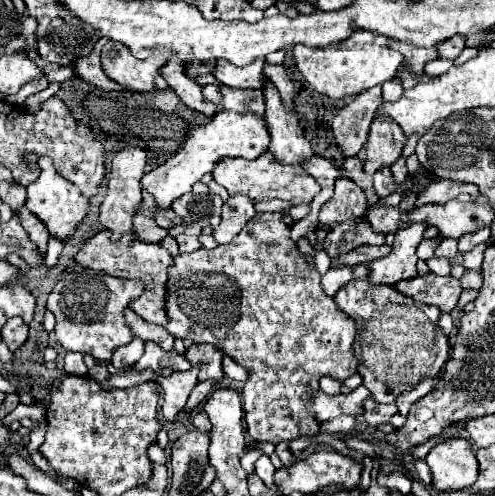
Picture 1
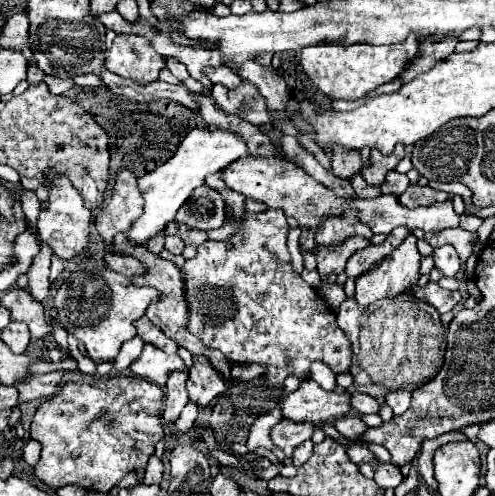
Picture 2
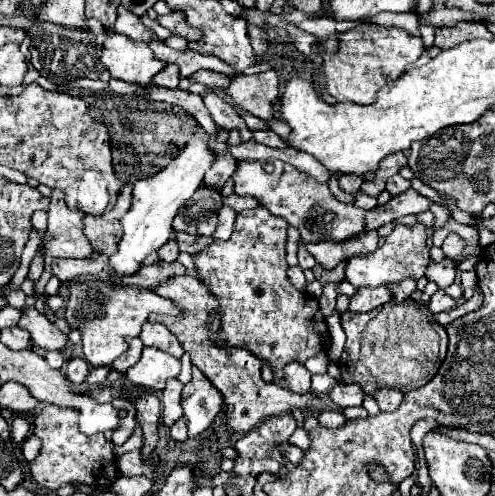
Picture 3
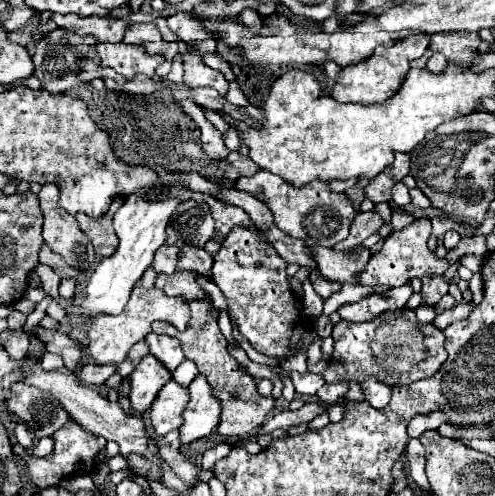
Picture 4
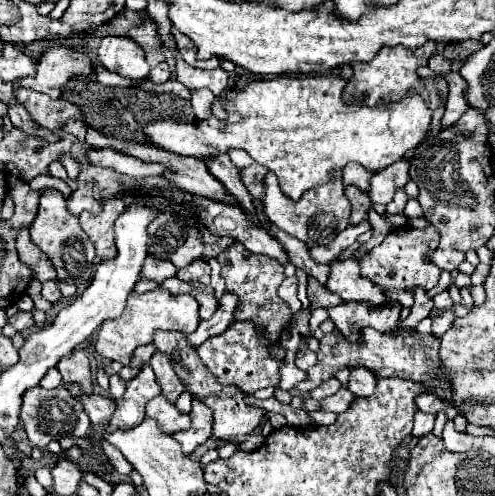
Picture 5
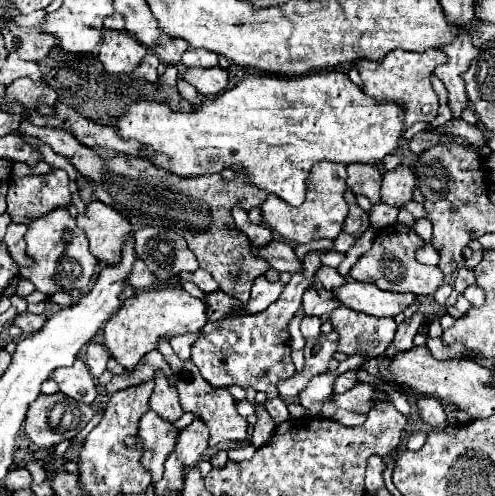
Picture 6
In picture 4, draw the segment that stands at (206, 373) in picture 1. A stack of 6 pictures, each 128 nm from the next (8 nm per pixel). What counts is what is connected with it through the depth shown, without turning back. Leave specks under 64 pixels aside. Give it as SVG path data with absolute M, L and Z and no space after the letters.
M196 376L188 386L190 402L184 410L184 424L180 426L182 444L190 444L198 438L208 436L220 422L220 402L212 396L210 384L204 376Z

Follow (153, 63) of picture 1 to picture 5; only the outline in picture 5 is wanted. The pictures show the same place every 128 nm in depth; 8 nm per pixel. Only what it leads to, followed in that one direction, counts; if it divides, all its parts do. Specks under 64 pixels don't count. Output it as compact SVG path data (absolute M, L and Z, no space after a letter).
M106 36L96 50L98 60L110 72L116 72L130 80L142 80L148 76L150 66L140 44L126 36Z

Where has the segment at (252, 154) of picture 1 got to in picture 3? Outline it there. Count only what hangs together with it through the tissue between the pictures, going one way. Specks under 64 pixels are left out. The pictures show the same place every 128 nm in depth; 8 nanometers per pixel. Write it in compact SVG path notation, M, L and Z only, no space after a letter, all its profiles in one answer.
M194 136L164 170L160 170L154 176L142 178L134 184L132 208L120 220L124 236L118 244L118 250L110 256L110 266L116 274L120 276L134 274L142 266L142 260L148 254L152 254L154 250L158 250L162 244L168 242L168 238L172 236L172 220L178 208L184 206L192 198L192 194L198 190L198 186L204 180L206 170L212 168L214 160L216 160L214 150L208 148L202 138Z

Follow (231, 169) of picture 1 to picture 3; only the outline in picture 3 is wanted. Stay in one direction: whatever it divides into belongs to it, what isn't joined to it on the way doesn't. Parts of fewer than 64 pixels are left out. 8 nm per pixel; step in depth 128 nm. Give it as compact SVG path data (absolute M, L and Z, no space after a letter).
M238 162L238 168L234 172L234 190L240 196L254 196L260 200L264 208L268 208L272 214L282 216L288 220L288 224L296 226L302 234L300 250L298 250L298 264L302 270L314 268L316 260L312 254L306 252L306 244L320 242L320 240L346 240L364 230L364 214L366 210L354 206L354 204L342 204L338 202L328 184L320 184L314 178L298 172L294 166L286 162L274 162L272 172L264 170L264 162Z

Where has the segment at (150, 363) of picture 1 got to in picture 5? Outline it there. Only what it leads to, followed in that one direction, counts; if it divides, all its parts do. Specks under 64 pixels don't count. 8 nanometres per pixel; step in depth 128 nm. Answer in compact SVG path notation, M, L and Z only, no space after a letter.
M146 364L132 382L126 384L126 394L122 400L116 400L116 410L110 418L108 430L132 428L144 420L144 408L148 400L160 394L160 384L156 384L156 376Z

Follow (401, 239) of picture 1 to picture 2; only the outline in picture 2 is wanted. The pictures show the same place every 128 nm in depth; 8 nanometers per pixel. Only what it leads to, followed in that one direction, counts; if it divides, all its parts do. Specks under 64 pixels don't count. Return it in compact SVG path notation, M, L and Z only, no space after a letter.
M410 234L390 256L364 276L356 278L356 302L368 306L382 298L394 298L414 286L420 278L420 252L416 248L416 236Z

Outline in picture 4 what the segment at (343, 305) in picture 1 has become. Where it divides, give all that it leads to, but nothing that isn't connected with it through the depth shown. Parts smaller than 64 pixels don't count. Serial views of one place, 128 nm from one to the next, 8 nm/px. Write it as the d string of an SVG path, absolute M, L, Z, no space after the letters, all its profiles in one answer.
M404 310L398 312L382 312L376 316L376 320L364 322L364 324L352 324L352 322L338 322L332 330L334 336L334 354L330 368L322 374L326 384L332 382L364 382L368 376L376 376L380 382L398 386L398 384L412 384L420 378L428 378L424 366L430 362L430 376L436 374L436 370L442 366L446 356L430 356L430 350L426 348L424 332L416 324L414 314L406 316Z

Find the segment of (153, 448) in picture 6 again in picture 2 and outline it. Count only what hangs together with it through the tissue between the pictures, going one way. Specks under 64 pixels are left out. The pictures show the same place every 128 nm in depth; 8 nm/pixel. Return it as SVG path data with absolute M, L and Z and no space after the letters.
M182 370L182 372L172 372L172 376L166 382L166 398L164 398L164 414L162 414L166 424L172 424L188 402L186 380L188 380L188 370Z

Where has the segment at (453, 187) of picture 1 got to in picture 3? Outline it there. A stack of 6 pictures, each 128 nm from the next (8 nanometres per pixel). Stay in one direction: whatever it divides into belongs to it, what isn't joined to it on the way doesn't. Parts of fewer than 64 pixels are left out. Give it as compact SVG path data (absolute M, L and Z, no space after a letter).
M410 188L404 194L390 198L390 202L380 206L378 210L370 210L366 214L366 230L378 230L382 224L388 224L406 214L426 212L426 210L430 210L432 204L434 204L432 200L428 200L426 196L422 196Z

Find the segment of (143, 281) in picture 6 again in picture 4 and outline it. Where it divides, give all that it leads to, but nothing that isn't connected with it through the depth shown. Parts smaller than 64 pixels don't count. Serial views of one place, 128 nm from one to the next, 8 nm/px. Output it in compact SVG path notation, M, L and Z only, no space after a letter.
M162 246L154 256L152 268L156 272L172 274L176 270L176 262L178 262L178 248L176 246Z

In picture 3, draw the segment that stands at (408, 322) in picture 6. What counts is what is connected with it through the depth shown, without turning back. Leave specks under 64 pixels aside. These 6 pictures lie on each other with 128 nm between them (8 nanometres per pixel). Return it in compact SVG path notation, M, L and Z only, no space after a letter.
M444 258L440 262L430 262L430 266L426 268L426 278L434 280L438 288L450 286L456 278L456 262L450 258Z

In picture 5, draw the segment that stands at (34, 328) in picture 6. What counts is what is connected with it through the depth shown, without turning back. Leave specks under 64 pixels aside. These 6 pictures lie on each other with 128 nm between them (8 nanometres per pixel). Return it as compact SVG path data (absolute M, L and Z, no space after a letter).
M18 310L14 316L10 316L8 322L10 322L16 330L30 330L30 328L34 326L32 312L22 312L22 310Z

